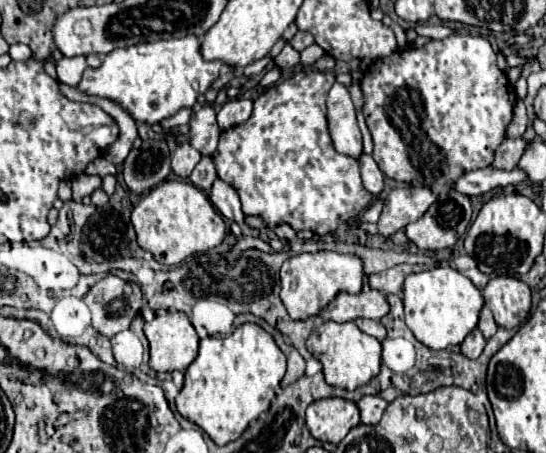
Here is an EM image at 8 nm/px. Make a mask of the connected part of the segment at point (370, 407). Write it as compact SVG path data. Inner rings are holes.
M363 396L363 398L357 402L357 406L359 406L359 410L361 410L361 422L375 426L375 424L381 420L387 404L389 404L389 402L383 400L383 398L379 398L379 396Z

